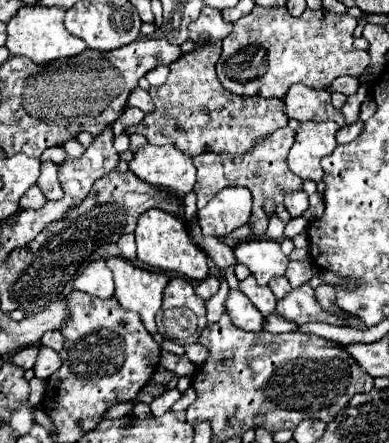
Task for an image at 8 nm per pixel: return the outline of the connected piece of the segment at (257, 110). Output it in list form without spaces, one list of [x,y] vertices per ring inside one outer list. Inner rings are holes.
[[[221,42],[195,48],[171,64],[167,82],[161,88],[151,88],[149,94],[155,102],[155,112],[145,116],[139,126],[131,126],[127,134],[139,132],[149,144],[173,144],[187,156],[203,152],[223,152],[239,156],[249,152],[257,138],[287,126],[289,118],[283,112],[279,98],[239,98],[227,92],[215,74],[215,64],[221,56]]]

